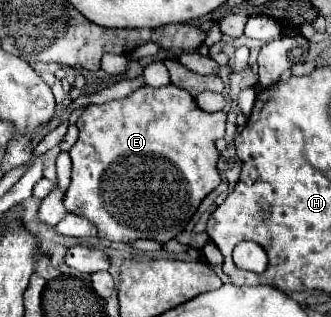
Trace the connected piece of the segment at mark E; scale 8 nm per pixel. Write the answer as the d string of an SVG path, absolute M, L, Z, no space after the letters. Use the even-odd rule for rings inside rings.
M165 85L165 87L141 87L137 91L133 91L131 95L127 95L125 99L117 99L117 101L109 101L103 105L89 105L83 115L77 119L77 127L79 127L79 139L73 145L73 149L69 151L71 161L73 161L73 171L71 171L71 185L65 193L63 205L69 213L79 215L89 219L95 227L97 227L97 237L99 239L107 239L107 241L121 241L121 243L131 243L137 239L155 239L161 243L167 243L169 239L173 239L177 233L181 233L185 229L185 225L189 223L189 219L193 217L193 213L197 211L199 203L221 183L221 177L217 173L217 159L219 159L219 151L215 147L215 141L219 137L223 137L225 133L225 113L217 111L217 113L205 113L197 107L195 99L181 87L175 85Z

